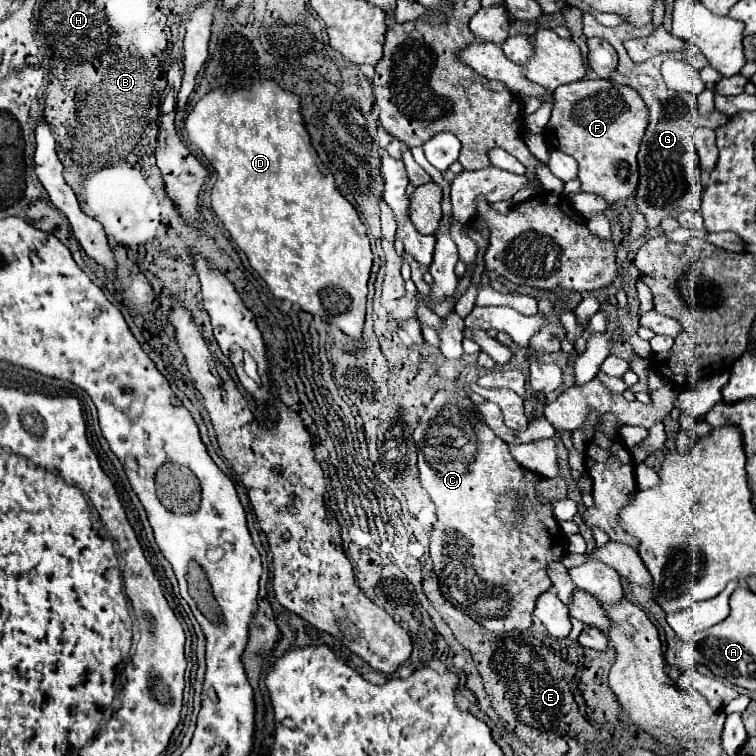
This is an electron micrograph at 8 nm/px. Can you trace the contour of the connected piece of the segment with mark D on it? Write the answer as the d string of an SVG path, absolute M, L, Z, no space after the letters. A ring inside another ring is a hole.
M260 79L254 81L250 87L240 87L234 89L232 93L226 93L224 89L216 87L212 89L208 95L204 95L196 107L192 109L192 113L186 119L186 137L188 143L194 145L196 149L202 151L202 155L206 157L206 161L214 167L216 171L216 183L210 189L210 201L212 201L212 211L216 213L216 217L222 221L224 229L232 235L232 239L236 241L236 245L246 253L248 263L258 271L258 275L266 281L266 285L270 287L270 291L274 293L274 297L278 299L288 299L296 305L300 305L302 311L308 311L312 315L320 315L324 317L324 321L334 323L338 329L342 329L346 335L360 339L362 335L362 327L364 327L364 311L366 311L366 283L370 277L370 267L372 267L372 251L370 251L370 241L366 237L366 227L358 217L358 211L340 195L340 191L336 189L334 183L334 175L324 167L324 163L320 161L318 153L314 151L308 131L304 127L304 119L300 113L300 97L282 89L276 81L272 79Z

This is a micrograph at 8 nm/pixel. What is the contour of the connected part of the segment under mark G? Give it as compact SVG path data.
M584 13L582 17L584 21L584 35L596 35L596 37L602 37L606 39L618 53L618 67L612 75L612 79L616 83L622 83L622 85L630 85L632 89L636 89L642 97L642 101L646 103L650 115L648 115L648 129L646 129L646 135L642 139L642 145L640 145L640 153L638 153L638 167L640 167L640 185L636 189L636 203L640 207L640 211L644 213L646 221L648 221L648 227L658 227L660 221L668 215L672 215L674 211L674 217L678 217L684 209L700 209L700 201L702 201L702 183L700 183L700 163L698 163L698 151L694 149L694 141L692 141L692 135L694 135L694 129L698 125L708 125L712 129L724 125L728 121L726 115L722 113L714 113L712 117L708 119L700 119L694 111L694 99L690 99L686 93L672 93L668 91L668 87L664 85L662 81L662 75L660 75L660 65L664 59L684 59L684 61L692 61L692 67L694 69L702 69L708 61L702 57L702 51L696 49L694 45L686 47L684 51L680 53L664 53L664 55L658 55L658 57L652 57L648 59L646 63L634 63L626 49L624 49L624 41L630 39L630 37L640 37L640 35L648 35L650 33L650 25L646 27L636 27L636 25L630 25L630 23L624 23L624 25L618 25L618 27L604 27L600 25L590 13Z

